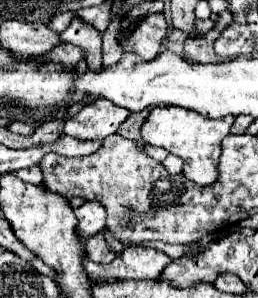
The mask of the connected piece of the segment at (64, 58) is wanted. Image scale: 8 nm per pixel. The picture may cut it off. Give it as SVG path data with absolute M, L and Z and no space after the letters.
M62 43L56 51L52 51L52 55L44 55L44 61L52 61L52 63L64 63L66 67L76 67L78 61L86 55L84 49L70 45L70 43Z

